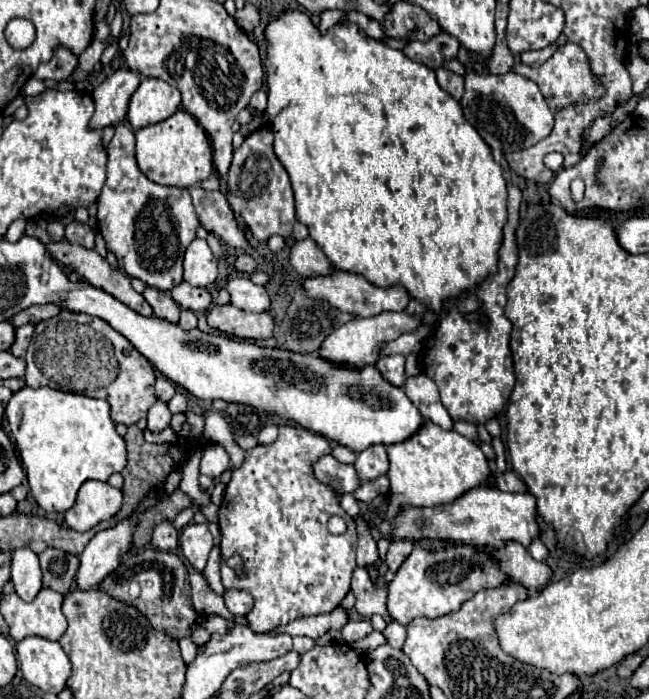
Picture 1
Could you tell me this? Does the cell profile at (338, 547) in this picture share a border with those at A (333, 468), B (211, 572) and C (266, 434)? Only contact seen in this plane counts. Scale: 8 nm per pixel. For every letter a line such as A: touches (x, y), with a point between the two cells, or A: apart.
A: touches (319, 479)
B: touches (219, 569)
C: touches (273, 441)

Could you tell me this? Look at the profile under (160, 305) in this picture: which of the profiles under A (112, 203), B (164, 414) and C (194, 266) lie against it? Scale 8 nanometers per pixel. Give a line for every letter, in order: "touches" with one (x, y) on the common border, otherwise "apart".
A: touches (157, 288)
B: apart
C: apart

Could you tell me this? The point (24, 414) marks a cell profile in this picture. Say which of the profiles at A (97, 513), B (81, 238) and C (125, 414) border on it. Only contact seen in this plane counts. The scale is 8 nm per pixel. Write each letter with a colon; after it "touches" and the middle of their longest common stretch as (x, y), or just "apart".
A: touches (79, 489)
B: apart
C: touches (79, 394)

